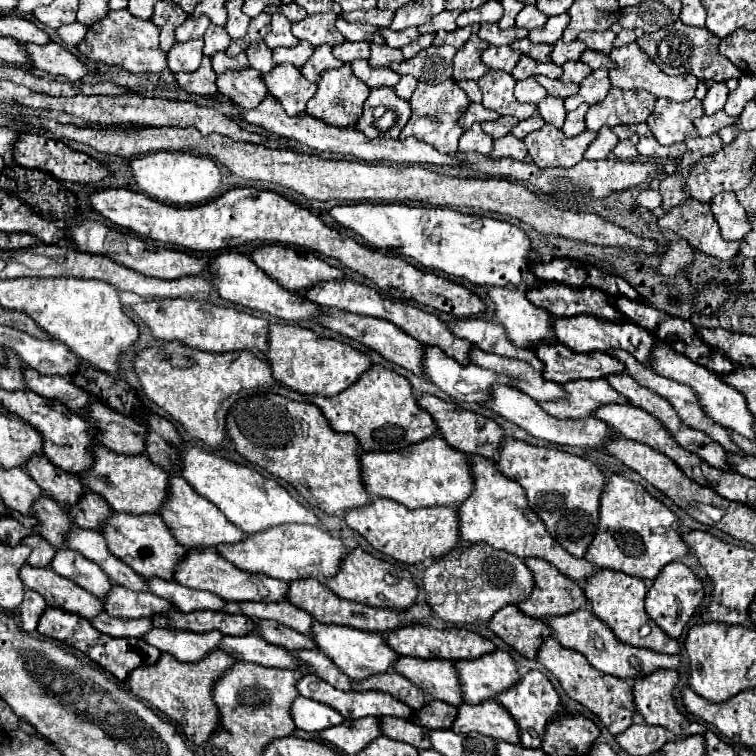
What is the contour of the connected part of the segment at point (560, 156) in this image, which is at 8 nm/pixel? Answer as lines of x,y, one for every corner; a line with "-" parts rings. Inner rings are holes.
545,124
541,130
531,132
523,142
529,150
529,156
535,160
537,166
575,166
583,160
587,146
597,138
597,134
585,130
575,138
567,138
559,128

